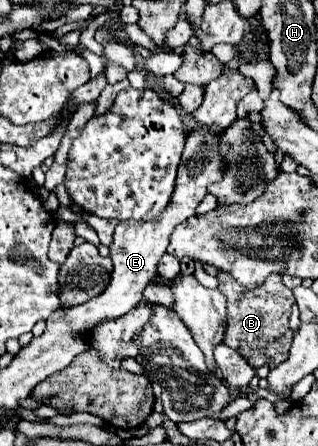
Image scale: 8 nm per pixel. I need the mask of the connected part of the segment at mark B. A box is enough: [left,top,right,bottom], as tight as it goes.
[218,273,294,369]

